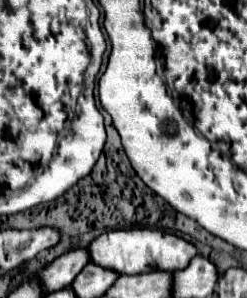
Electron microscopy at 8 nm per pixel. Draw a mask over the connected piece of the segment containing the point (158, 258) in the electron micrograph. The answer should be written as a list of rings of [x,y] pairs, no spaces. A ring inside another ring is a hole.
[[[119,229],[99,235],[89,245],[91,263],[115,269],[121,275],[149,273],[149,271],[179,271],[189,265],[189,261],[197,255],[197,247],[177,235],[157,231],[157,229]]]

